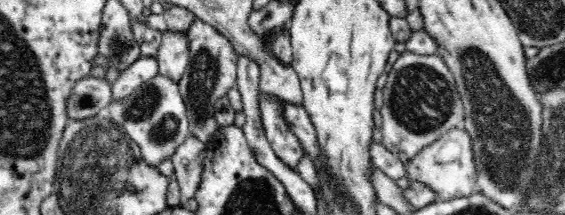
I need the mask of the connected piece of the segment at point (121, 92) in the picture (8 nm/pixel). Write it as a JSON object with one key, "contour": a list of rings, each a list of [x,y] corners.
{"contour":[[[145,56],[136,60],[124,70],[112,85],[112,98],[127,99],[139,85],[147,83],[158,75],[158,60],[155,56]]]}

